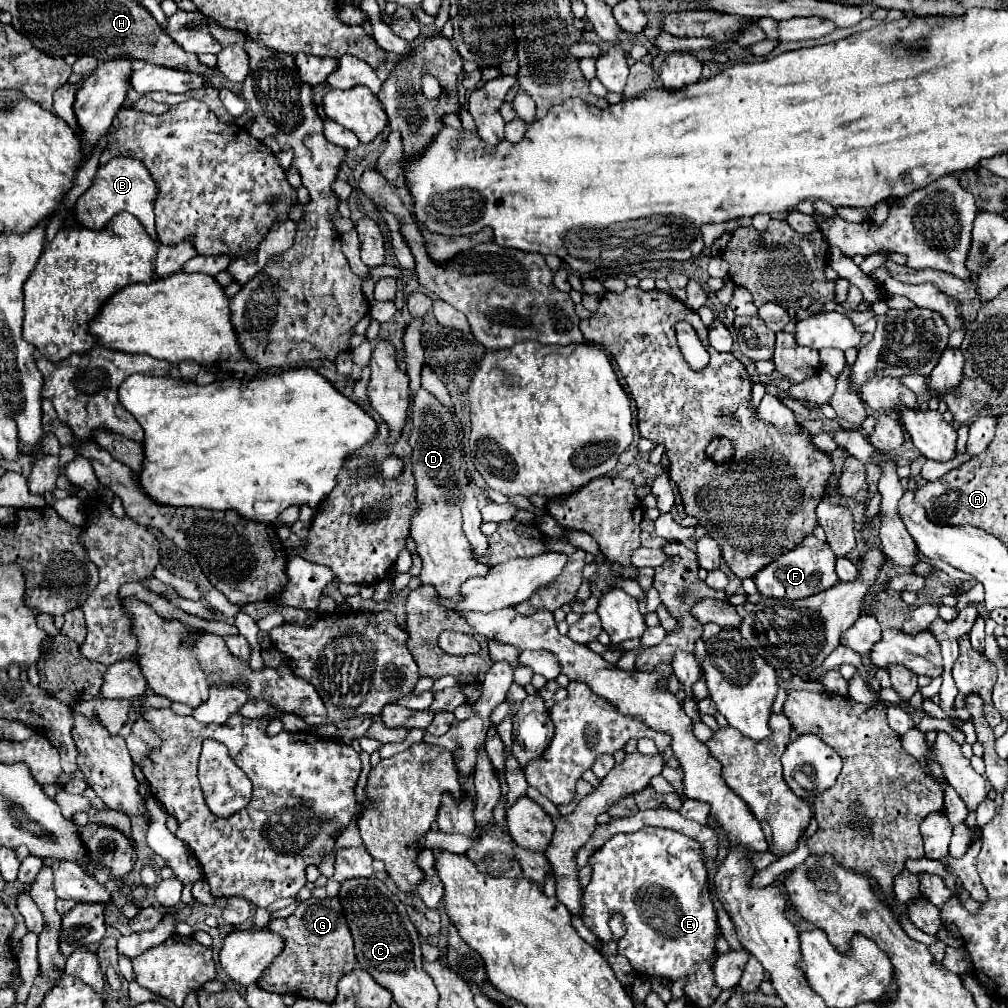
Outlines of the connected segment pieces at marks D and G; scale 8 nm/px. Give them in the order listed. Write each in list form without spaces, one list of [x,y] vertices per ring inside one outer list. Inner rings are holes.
[[[418,389],[412,399],[412,471],[416,479],[416,513],[410,521],[410,537],[422,557],[420,579],[432,585],[442,597],[456,597],[460,585],[474,575],[486,573],[488,567],[472,557],[472,547],[462,531],[460,489],[468,485],[466,471],[460,467],[458,427],[454,415],[430,391]]]
[[[310,897],[308,901],[300,903],[290,917],[272,919],[268,923],[268,929],[280,933],[286,939],[286,949],[284,955],[276,957],[276,961],[265,969],[257,985],[270,993],[296,995],[332,1003],[336,999],[336,981],[344,973],[352,971],[356,965],[354,941],[340,899]]]

